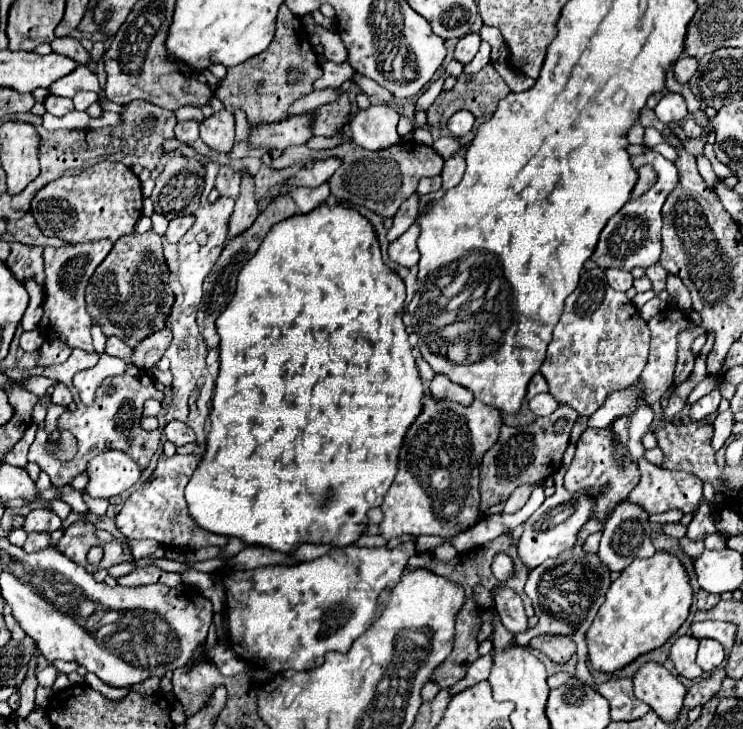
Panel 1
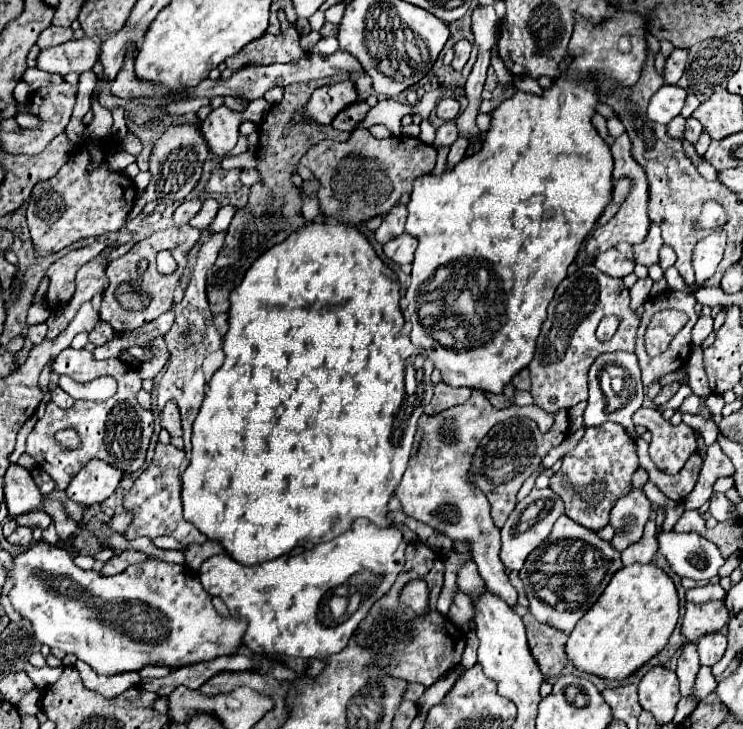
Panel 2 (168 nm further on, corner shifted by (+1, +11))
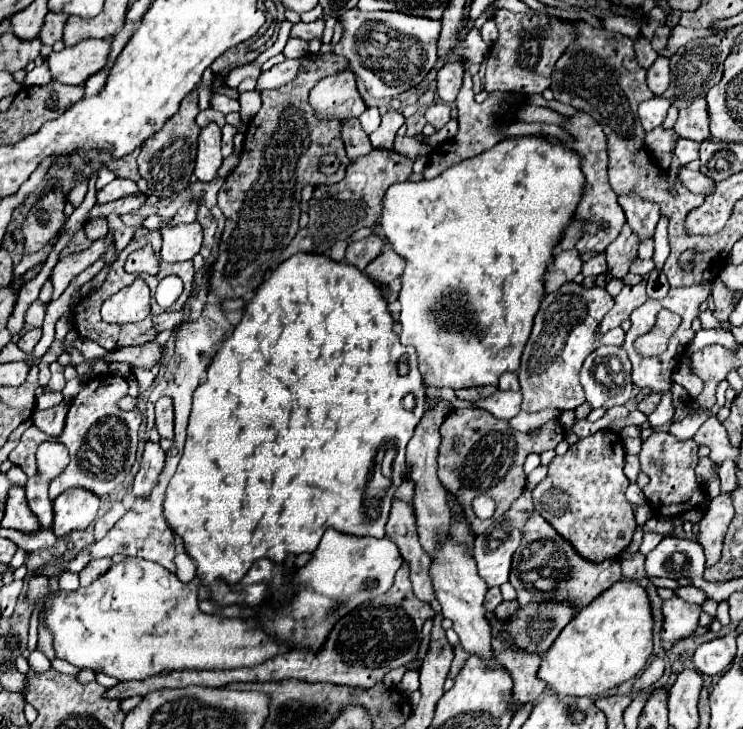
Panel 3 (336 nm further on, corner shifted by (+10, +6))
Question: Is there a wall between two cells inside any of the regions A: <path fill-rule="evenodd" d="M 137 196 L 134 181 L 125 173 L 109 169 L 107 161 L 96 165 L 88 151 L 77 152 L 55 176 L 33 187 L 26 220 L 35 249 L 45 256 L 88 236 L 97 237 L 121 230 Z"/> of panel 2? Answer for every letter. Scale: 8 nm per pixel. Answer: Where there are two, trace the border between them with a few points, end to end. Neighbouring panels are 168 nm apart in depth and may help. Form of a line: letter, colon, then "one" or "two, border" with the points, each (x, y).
A: one

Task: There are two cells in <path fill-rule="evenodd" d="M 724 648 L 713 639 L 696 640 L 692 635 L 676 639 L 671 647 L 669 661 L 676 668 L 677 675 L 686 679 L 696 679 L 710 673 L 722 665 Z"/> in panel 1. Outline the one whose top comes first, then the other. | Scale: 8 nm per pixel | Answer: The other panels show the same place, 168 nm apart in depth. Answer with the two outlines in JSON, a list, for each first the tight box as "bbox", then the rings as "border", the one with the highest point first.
[{"bbox":[669,634,703,679],"border":[[[687,634],[676,639],[671,647],[669,661],[676,668],[677,675],[686,679],[696,679],[703,675],[696,662],[698,648],[699,640],[692,635]]]},{"bbox":[696,639,725,673],"border":[[[699,639],[696,662],[702,672],[710,673],[720,667],[725,659],[724,655],[724,648],[719,641]]]}]

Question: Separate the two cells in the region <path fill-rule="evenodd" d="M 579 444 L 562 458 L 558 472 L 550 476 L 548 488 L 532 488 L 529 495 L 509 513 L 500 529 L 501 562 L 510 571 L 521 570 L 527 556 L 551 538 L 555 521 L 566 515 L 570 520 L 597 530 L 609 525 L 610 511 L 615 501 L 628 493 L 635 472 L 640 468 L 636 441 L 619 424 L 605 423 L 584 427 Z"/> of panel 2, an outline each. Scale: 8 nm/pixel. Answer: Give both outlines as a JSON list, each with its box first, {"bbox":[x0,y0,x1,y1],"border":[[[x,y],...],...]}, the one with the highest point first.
[{"bbox":[549,423,640,530],"border":[[[605,423],[584,427],[579,444],[562,458],[558,472],[550,476],[549,488],[565,503],[565,515],[570,520],[597,530],[609,525],[610,511],[615,501],[628,493],[635,472],[640,468],[636,441],[619,424]]]},{"bbox":[500,488,565,571],"border":[[[532,488],[529,495],[521,502],[516,503],[516,508],[509,513],[505,524],[500,529],[501,562],[510,571],[521,570],[527,556],[538,548],[540,544],[551,538],[555,521],[565,515],[565,503],[562,496],[558,496],[551,488]]]}]

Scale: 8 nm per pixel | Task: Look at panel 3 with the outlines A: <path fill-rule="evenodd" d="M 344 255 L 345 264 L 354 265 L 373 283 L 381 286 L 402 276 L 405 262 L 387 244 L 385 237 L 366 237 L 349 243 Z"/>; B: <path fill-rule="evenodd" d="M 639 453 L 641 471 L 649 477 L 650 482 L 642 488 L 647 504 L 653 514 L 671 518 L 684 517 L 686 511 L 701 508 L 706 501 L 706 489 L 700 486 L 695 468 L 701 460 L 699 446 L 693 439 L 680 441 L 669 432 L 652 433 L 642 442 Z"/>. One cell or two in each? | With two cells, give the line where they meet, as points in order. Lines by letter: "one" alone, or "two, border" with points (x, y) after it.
A: two, border (387, 244), (365, 267), (365, 271)
B: one

